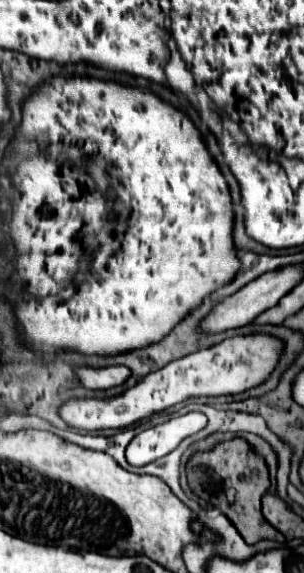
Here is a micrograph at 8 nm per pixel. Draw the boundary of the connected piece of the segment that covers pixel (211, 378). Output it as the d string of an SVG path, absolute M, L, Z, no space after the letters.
M257 333L257 335L243 335L243 337L231 337L215 347L191 353L183 359L171 361L163 369L149 373L143 381L139 381L135 387L127 389L123 395L113 397L113 399L71 399L67 401L59 413L61 417L71 425L79 429L121 429L129 427L135 421L149 417L155 411L167 409L175 403L181 403L189 397L199 397L199 395L237 395L243 391L249 391L261 383L265 383L273 369L279 363L279 357L283 353L283 341Z

